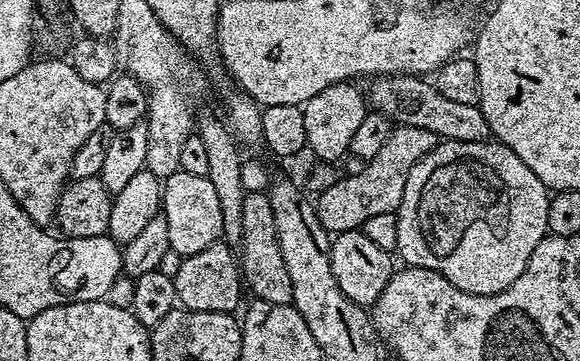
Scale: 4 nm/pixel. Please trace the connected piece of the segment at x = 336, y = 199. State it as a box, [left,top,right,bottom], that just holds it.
[315,125,437,235]

